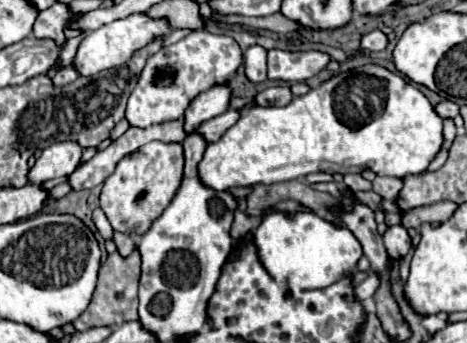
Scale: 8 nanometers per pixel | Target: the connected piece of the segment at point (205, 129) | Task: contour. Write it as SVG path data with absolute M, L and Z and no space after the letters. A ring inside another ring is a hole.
M230 109L230 111L222 113L222 115L218 115L218 117L212 117L212 119L204 121L204 123L200 123L194 133L200 133L206 139L206 143L216 143L238 121L238 117L240 117L238 111Z

